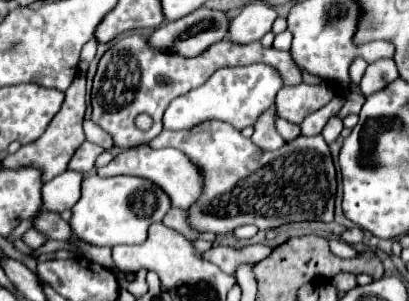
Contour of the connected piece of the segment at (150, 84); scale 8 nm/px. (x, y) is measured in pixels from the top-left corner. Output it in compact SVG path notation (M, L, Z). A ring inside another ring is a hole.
M129 33L120 39L110 53L102 55L94 85L92 85L92 121L100 125L104 131L108 131L114 139L114 145L120 149L130 149L138 147L144 143L150 143L156 135L162 131L162 115L168 107L168 103L208 81L208 77L222 67L244 67L252 63L266 63L272 65L282 81L284 87L300 85L302 83L302 71L300 67L292 61L290 51L278 51L274 47L262 47L260 43L248 43L248 45L234 45L230 41L220 41L210 45L204 53L192 59L184 59L174 53L164 53L148 47L146 37L139 33ZM138 113L148 113L154 119L154 125L150 133L142 133L134 125L134 117ZM126 129L126 131L120 131Z

